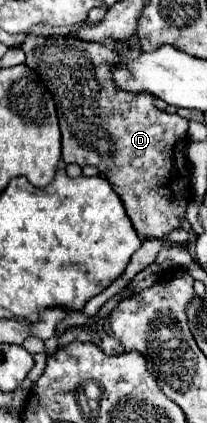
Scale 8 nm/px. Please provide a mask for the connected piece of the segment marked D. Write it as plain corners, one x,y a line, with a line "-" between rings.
27,33
21,49
27,55
25,65
35,69
53,93
63,135
63,161
77,163
79,167
97,167
121,197
123,207
141,237
165,239
171,231
181,229
185,207
191,201
191,167
185,155
185,145
189,143
187,119
177,113
169,115
159,111
149,93
125,93
123,89
117,89
117,85
113,85
113,77
109,77
109,69
113,69
117,53
103,43
89,43
77,37

